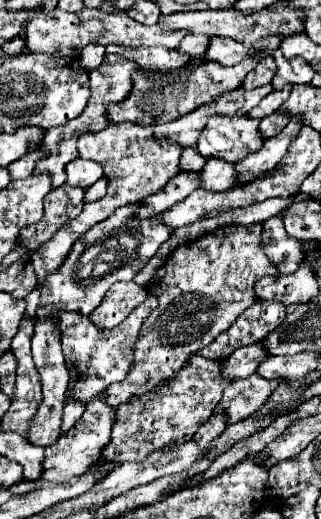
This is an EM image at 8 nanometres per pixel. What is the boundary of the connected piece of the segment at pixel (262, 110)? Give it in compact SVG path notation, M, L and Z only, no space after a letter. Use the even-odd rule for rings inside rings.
M287 84L283 90L273 90L271 94L267 94L267 96L249 112L249 116L261 120L261 118L273 114L273 112L279 110L281 104L287 100L287 94L289 94L289 92L291 92L291 86L289 86L289 84Z

